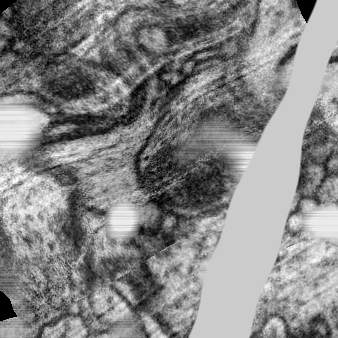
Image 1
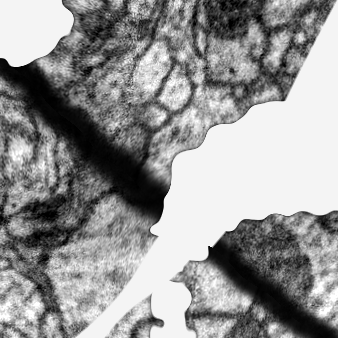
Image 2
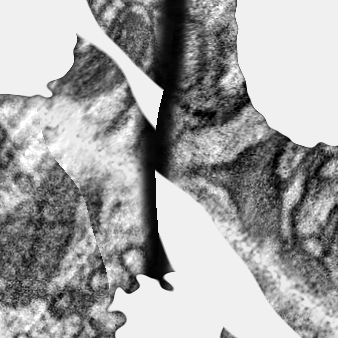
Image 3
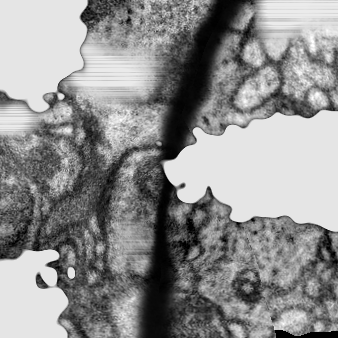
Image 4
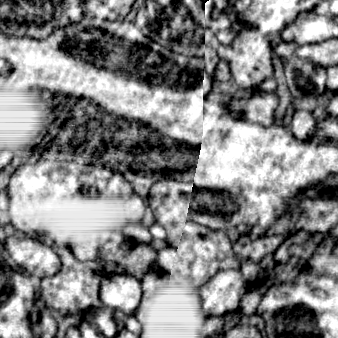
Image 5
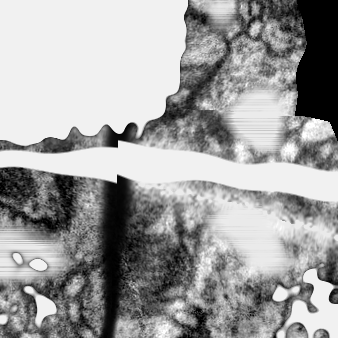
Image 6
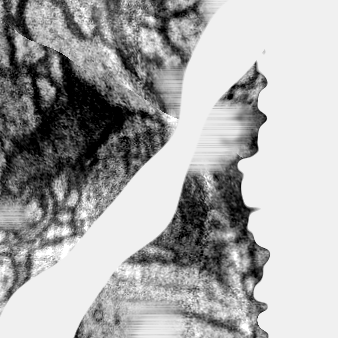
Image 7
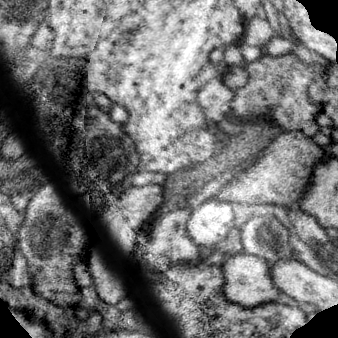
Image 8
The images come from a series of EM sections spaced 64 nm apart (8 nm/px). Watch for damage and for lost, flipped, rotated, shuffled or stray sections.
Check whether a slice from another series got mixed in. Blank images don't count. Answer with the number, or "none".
5

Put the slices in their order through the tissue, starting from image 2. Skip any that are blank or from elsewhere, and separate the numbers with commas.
2, 3, 7, 4, 1, 8, 6

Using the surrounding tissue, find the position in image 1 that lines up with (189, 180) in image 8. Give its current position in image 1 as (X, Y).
(149, 288)

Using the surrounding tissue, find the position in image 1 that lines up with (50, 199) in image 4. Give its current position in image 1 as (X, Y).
(94, 57)

